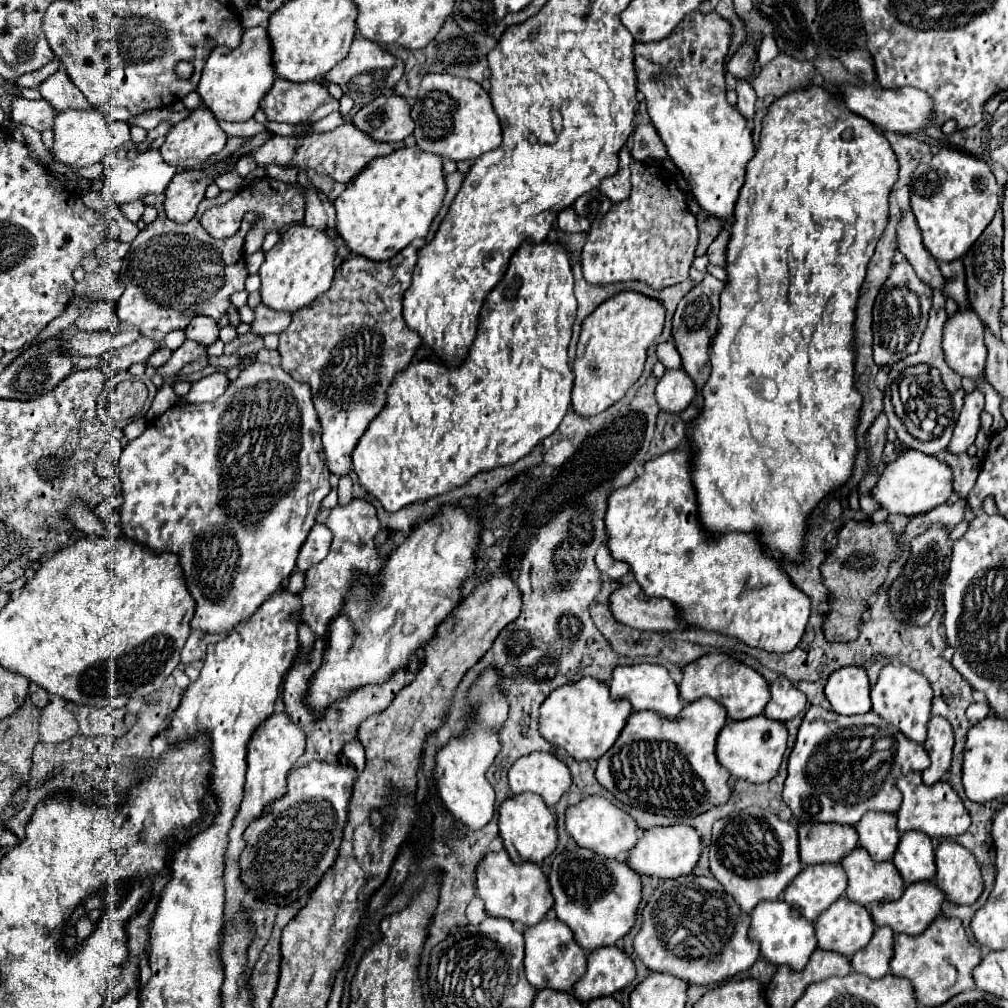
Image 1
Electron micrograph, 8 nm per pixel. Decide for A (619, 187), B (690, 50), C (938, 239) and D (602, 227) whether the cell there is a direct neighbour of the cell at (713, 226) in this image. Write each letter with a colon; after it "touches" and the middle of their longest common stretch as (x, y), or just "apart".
A: apart
B: touches (712, 216)
C: apart
D: touches (698, 236)

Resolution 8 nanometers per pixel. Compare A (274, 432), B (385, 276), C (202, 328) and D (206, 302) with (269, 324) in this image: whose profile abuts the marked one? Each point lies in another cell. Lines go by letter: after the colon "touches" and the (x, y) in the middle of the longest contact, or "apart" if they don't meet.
A: apart
B: touches (287, 325)
C: apart
D: apart

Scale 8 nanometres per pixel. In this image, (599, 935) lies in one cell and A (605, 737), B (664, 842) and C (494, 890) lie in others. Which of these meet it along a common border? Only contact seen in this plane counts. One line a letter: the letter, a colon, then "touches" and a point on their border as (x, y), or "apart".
A: apart
B: touches (631, 868)
C: touches (551, 892)

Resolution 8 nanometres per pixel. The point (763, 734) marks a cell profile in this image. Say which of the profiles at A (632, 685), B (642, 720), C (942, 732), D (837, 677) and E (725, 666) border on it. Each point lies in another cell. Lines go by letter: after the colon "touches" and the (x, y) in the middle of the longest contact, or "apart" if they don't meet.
A: apart
B: touches (715, 752)
C: apart
D: apart
E: touches (744, 718)

